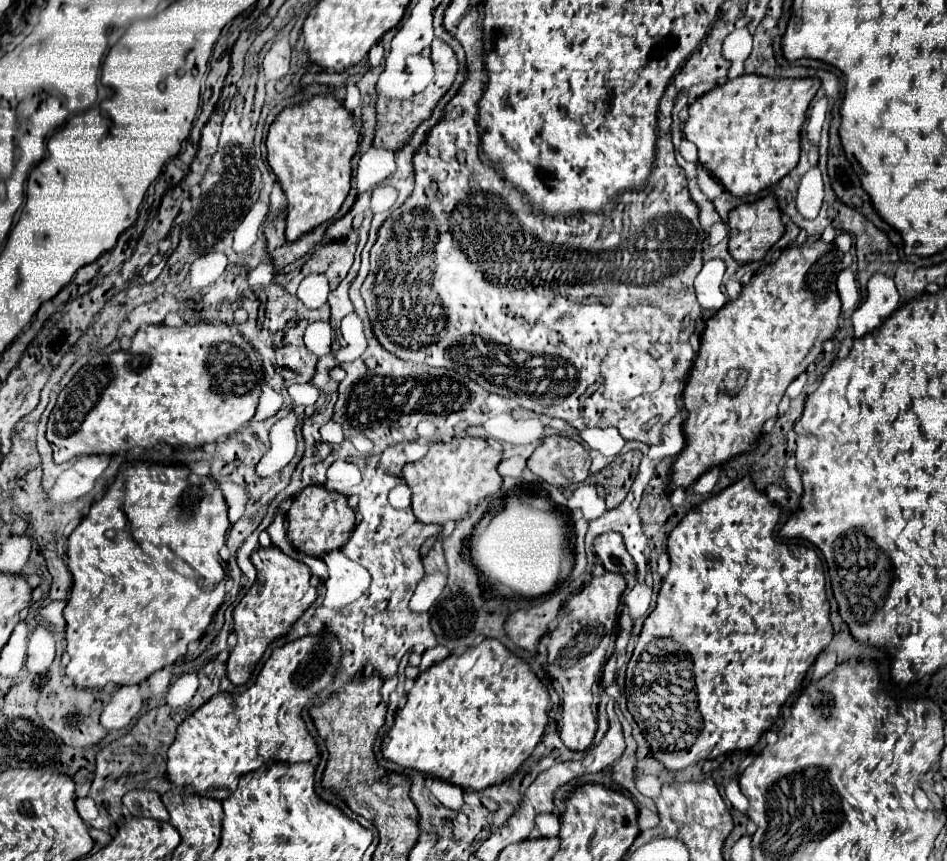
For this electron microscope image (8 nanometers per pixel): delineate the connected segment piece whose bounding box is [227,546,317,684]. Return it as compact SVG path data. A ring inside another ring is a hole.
M275 546L255 550L251 562L257 570L257 580L247 592L247 596L233 610L233 630L239 638L227 660L227 678L233 684L245 684L251 678L267 646L275 638L283 636L317 598L317 590L311 586L311 572L307 570L307 566L303 566L303 562L287 558L287 554L275 550Z

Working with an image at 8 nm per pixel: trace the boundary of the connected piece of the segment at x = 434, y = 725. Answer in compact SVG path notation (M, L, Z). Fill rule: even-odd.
M485 638L479 646L467 648L461 656L451 654L417 676L415 686L407 694L407 704L397 712L393 728L381 742L381 752L403 768L433 774L461 788L485 790L507 780L529 758L545 732L549 710L547 686L535 676L531 666L499 640Z

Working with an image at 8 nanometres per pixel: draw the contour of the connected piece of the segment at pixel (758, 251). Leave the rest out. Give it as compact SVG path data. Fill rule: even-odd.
M773 194L765 196L765 198L759 198L751 204L739 204L737 208L733 208L729 212L729 228L731 228L731 234L729 234L729 244L731 244L731 254L735 260L739 262L753 262L753 260L761 260L767 250L783 236L785 232L785 226L781 222L781 210L779 210L779 204L777 204L777 198Z

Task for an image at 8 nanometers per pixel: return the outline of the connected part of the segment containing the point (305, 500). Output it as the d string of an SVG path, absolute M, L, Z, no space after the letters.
M325 486L305 488L291 504L287 512L287 538L293 546L311 556L323 556L331 550L339 550L355 528L355 510L347 504L347 496L329 492Z

